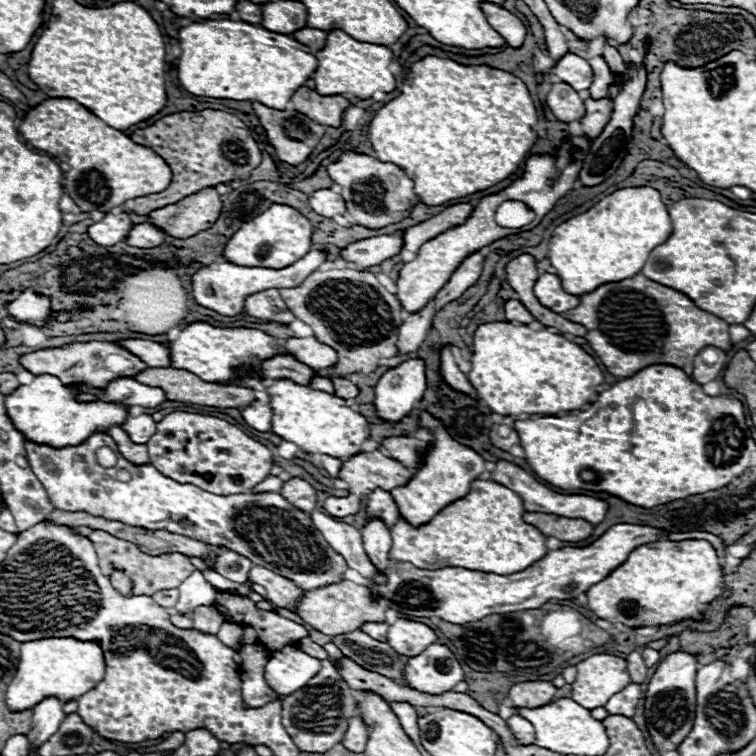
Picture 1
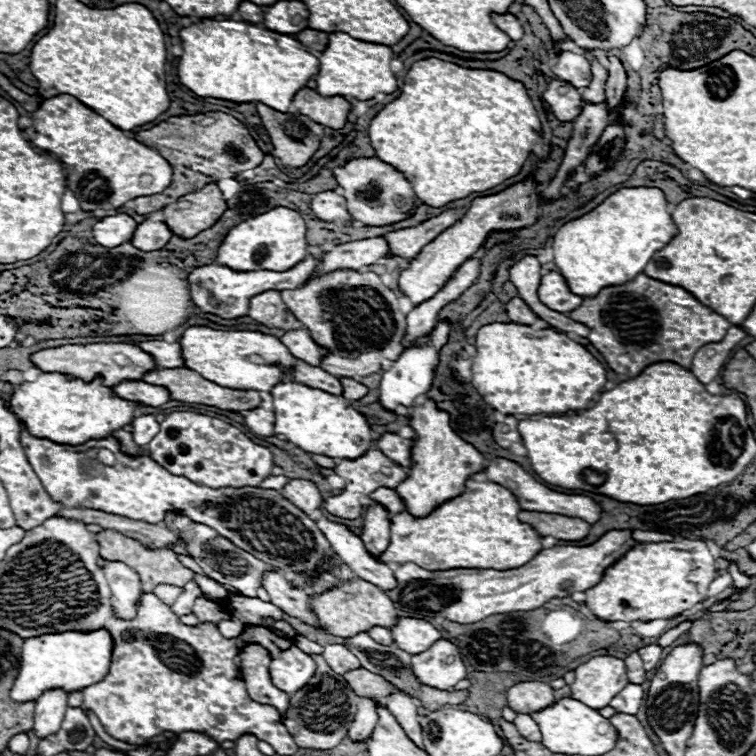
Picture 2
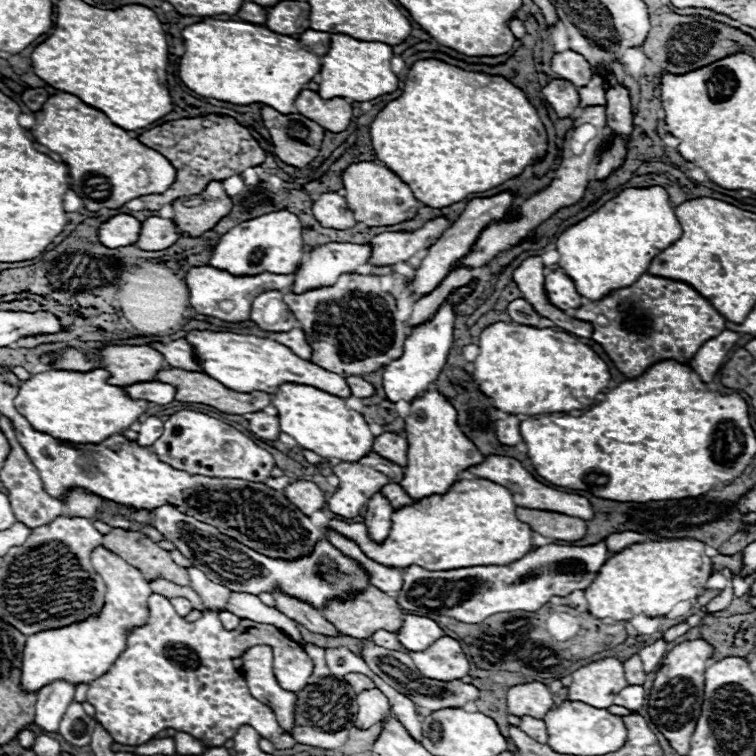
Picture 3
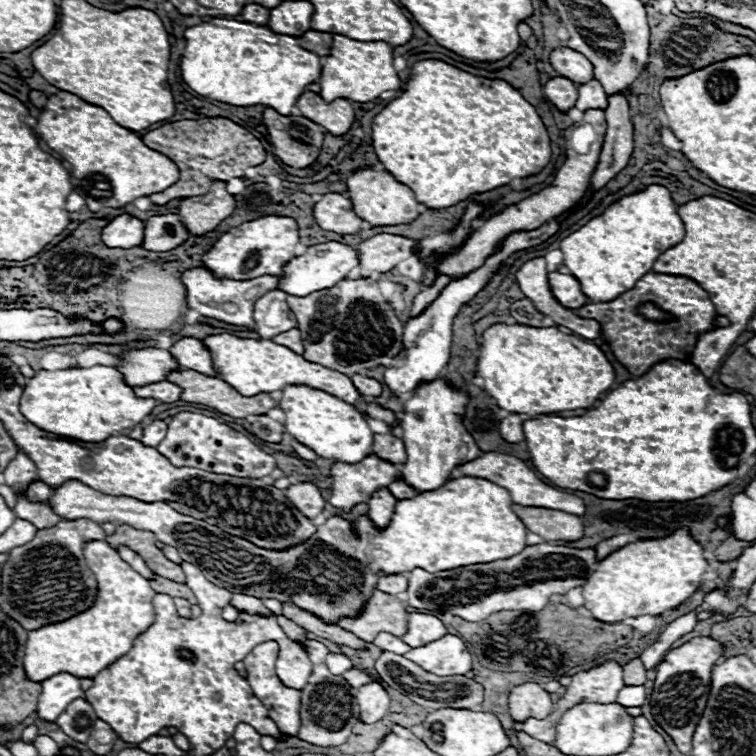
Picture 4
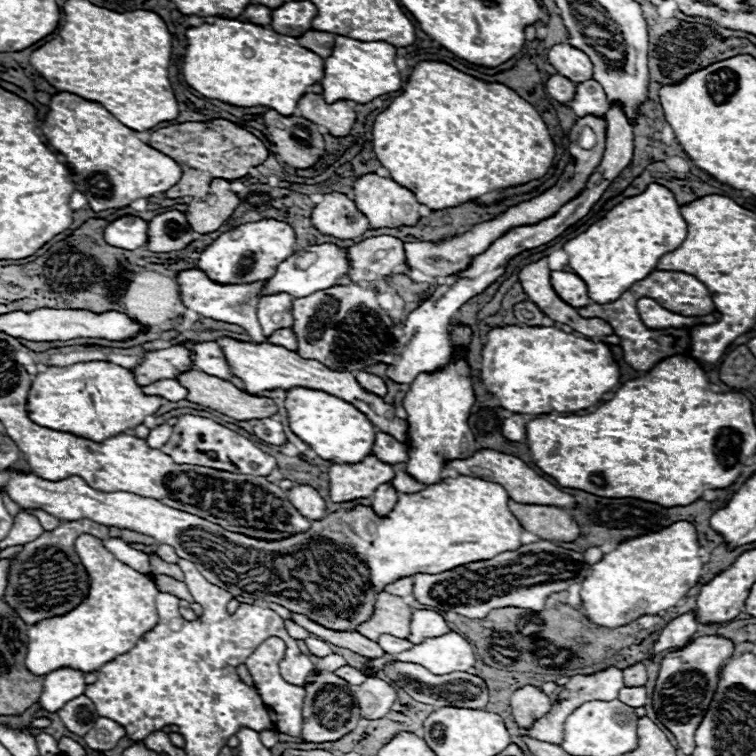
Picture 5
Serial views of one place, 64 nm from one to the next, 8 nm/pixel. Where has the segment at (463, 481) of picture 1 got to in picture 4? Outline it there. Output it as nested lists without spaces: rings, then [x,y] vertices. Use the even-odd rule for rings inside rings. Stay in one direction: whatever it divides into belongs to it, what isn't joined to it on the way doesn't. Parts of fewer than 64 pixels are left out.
[[[440,378],[434,380],[434,384],[422,384],[422,388],[418,388],[418,392],[414,392],[406,402],[406,412],[402,416],[402,440],[406,444],[408,460],[402,466],[402,478],[416,492],[432,492],[442,488],[448,480],[452,480],[450,474],[456,466],[482,456],[474,438],[462,424],[466,402],[468,396],[464,392],[452,390]]]

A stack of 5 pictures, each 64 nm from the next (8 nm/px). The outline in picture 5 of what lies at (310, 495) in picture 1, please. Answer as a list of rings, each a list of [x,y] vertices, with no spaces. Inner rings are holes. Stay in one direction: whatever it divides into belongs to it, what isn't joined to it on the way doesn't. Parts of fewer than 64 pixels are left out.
[[[298,484],[290,488],[286,494],[288,500],[294,504],[294,508],[298,508],[298,512],[302,512],[302,516],[306,516],[308,520],[318,520],[324,516],[326,504],[316,488],[308,484]]]

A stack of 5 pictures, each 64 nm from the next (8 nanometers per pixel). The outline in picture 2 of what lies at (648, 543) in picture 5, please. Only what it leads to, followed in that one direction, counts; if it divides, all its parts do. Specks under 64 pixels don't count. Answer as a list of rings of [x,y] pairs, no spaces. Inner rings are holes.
[[[680,540],[680,542],[644,542],[628,550],[616,564],[606,570],[606,576],[585,592],[574,592],[573,601],[586,606],[600,620],[624,620],[624,622],[650,622],[656,618],[668,620],[684,610],[696,606],[708,596],[708,586],[716,576],[714,556],[704,540]]]

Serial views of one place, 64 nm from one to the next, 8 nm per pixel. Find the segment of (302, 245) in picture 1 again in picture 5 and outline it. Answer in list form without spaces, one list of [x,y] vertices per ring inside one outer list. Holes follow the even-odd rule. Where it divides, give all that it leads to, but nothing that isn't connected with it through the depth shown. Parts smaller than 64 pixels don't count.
[[[280,220],[246,222],[228,230],[216,238],[200,256],[198,268],[208,274],[210,280],[220,284],[248,284],[250,280],[268,280],[276,274],[280,262],[294,254],[296,234],[294,228]]]

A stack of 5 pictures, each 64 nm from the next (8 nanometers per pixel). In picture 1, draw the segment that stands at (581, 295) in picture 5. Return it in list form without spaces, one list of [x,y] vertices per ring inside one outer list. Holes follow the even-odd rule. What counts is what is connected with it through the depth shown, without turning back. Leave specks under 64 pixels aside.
[[[542,274],[538,276],[534,284],[534,294],[538,296],[540,304],[546,304],[546,308],[554,312],[566,312],[578,304],[578,298],[572,294],[566,294],[562,290],[560,278],[556,274]]]

